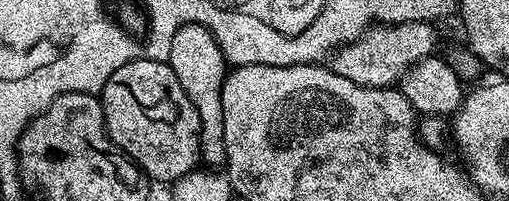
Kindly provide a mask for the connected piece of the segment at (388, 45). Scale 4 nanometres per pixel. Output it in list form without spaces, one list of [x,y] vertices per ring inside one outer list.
[[[408,21],[398,25],[378,23],[336,50],[331,57],[331,68],[334,73],[363,87],[387,89],[396,86],[410,67],[418,65],[425,57],[434,56],[437,33],[433,29],[436,28],[427,21]]]

